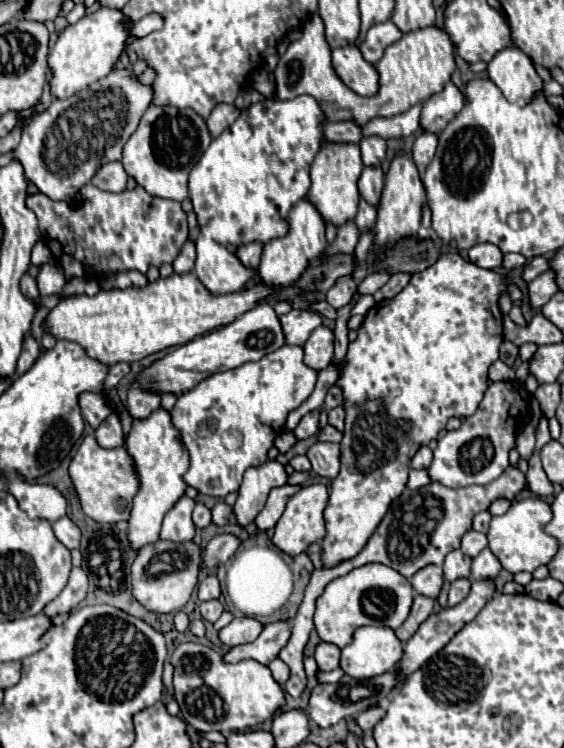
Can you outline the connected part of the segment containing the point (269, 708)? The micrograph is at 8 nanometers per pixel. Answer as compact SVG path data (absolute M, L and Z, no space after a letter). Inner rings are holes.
M185 642L171 654L169 662L175 666L175 674L173 674L175 700L181 708L183 720L189 726L193 726L195 730L243 732L243 730L253 728L253 726L261 724L263 720L271 718L285 704L285 692L283 692L281 684L277 684L275 678L271 676L271 670L265 664L259 664L257 660L241 660L237 664L225 664L225 662L221 662L221 654L217 654L215 650L211 650L203 644ZM203 686L209 686L223 698L223 710L225 710L223 720L205 720L201 704L197 700L197 692Z

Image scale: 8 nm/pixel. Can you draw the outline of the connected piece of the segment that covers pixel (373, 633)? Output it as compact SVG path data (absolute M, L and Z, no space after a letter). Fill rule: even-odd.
M357 628L353 642L341 650L341 668L357 680L369 680L395 668L403 642L391 628Z

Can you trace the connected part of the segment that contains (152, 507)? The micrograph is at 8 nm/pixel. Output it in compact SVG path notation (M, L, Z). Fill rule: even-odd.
M161 408L149 418L133 422L127 436L127 452L133 458L135 474L139 478L139 490L133 496L131 516L127 520L127 540L133 550L139 550L159 540L163 516L185 494L187 484L183 482L183 474L185 468L189 468L189 454L181 444L181 434L171 424L171 414Z

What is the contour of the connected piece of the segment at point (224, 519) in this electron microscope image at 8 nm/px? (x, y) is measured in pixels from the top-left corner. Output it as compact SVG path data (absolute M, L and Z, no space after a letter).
M217 502L213 508L211 508L211 516L213 516L213 524L215 526L225 526L231 518L231 512L233 508L227 506L225 502Z

